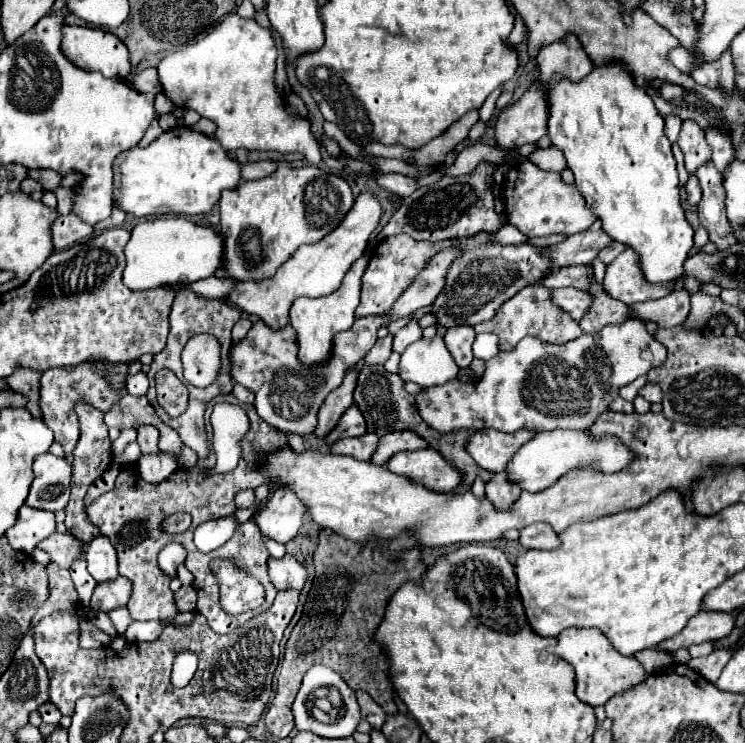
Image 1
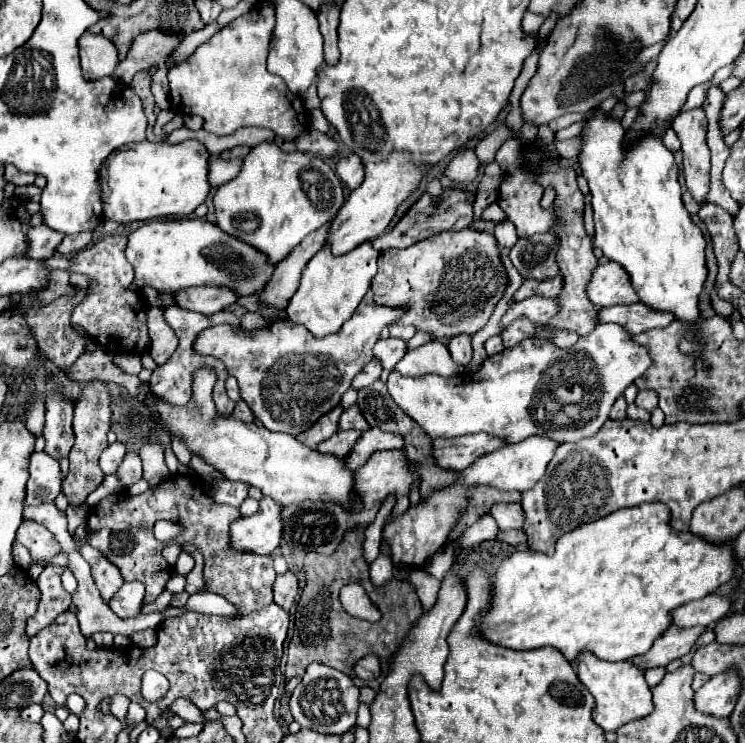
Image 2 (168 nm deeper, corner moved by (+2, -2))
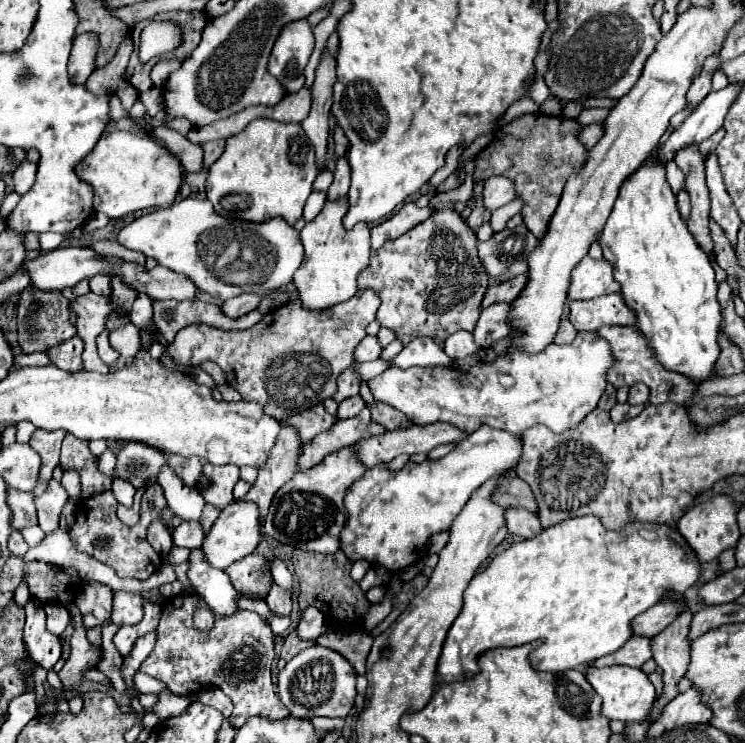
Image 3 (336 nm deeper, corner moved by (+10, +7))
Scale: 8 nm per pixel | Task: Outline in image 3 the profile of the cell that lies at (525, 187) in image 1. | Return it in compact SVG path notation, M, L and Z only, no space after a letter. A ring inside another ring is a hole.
M489 177L485 179L483 187L483 207L487 211L495 211L501 205L509 203L515 199L515 189L513 183L507 177Z

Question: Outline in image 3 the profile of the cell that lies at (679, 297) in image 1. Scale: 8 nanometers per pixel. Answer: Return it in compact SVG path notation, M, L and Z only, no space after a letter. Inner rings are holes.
M619 293L589 301L569 301L567 319L577 331L595 331L603 325L633 325L633 311Z

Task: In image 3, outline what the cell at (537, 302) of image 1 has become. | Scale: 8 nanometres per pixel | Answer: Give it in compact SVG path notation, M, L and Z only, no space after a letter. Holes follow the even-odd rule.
M563 319L561 321L561 333L557 333L557 345L567 345L567 343L571 343L573 339L575 339L575 335L577 335L577 331L573 329L573 325L567 321L567 319Z

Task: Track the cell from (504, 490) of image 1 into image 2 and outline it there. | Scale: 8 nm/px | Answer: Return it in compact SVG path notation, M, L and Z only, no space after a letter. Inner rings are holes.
M499 502L497 506L491 508L489 512L501 530L511 530L511 528L519 528L521 530L521 522L523 522L523 510L519 502Z

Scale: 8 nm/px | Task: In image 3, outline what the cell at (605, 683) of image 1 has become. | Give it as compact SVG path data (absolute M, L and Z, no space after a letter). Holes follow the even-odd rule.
M619 665L601 667L601 669L589 669L587 667L587 681L603 697L603 711L601 713L605 717L621 719L621 721L627 723L627 721L645 721L651 715L651 709L653 709L653 703L655 703L655 687L641 669L619 667ZM629 671L633 671L635 675L629 675ZM637 709L639 709L639 713L637 713Z

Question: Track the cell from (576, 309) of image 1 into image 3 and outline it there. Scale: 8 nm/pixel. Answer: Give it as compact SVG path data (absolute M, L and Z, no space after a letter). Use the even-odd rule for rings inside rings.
M495 303L481 311L481 317L473 329L473 339L481 349L489 349L495 341L509 335L507 315L509 303Z

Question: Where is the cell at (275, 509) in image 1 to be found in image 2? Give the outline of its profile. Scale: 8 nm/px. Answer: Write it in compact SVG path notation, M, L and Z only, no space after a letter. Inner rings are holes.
M261 498L259 510L249 518L231 524L231 544L239 550L257 554L273 554L283 534L283 508L273 498Z

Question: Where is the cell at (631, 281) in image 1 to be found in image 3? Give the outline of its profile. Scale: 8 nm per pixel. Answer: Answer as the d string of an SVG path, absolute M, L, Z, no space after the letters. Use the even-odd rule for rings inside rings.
M585 257L571 273L569 299L593 299L599 295L619 293L617 281L613 281L613 269L605 259Z

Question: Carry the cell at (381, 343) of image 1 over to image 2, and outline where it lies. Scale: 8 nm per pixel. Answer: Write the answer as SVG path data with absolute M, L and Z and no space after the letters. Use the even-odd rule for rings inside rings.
M373 358L373 360L361 370L361 374L357 374L357 376L353 378L353 388L355 388L355 390L361 390L361 388L365 388L365 386L371 386L379 376L381 376L381 362L379 362L377 358Z

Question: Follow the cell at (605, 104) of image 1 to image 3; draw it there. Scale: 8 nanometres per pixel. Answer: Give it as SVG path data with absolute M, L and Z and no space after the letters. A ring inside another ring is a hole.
M655 159L645 161L629 181L619 191L619 197L613 207L613 215L609 215L599 245L603 247L603 257L613 265L613 277L621 285L621 295L627 307L635 313L635 327L647 337L647 343L663 369L675 371L679 375L689 377L691 381L707 381L715 377L715 361L719 357L719 331L721 331L721 305L717 301L717 281L715 271L697 249L687 223L681 219L675 203L675 195L665 179L665 167Z

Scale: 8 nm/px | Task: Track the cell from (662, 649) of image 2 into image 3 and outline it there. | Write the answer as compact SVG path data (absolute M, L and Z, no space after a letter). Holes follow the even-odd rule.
M631 637L621 649L611 653L609 657L595 659L591 667L607 667L607 665L629 665L629 667L641 667L647 659L651 659L649 639L647 637Z

